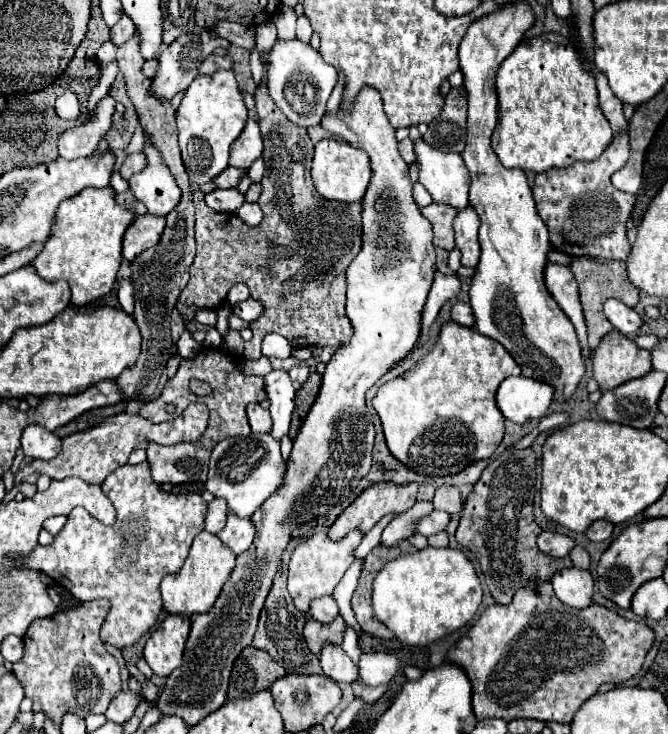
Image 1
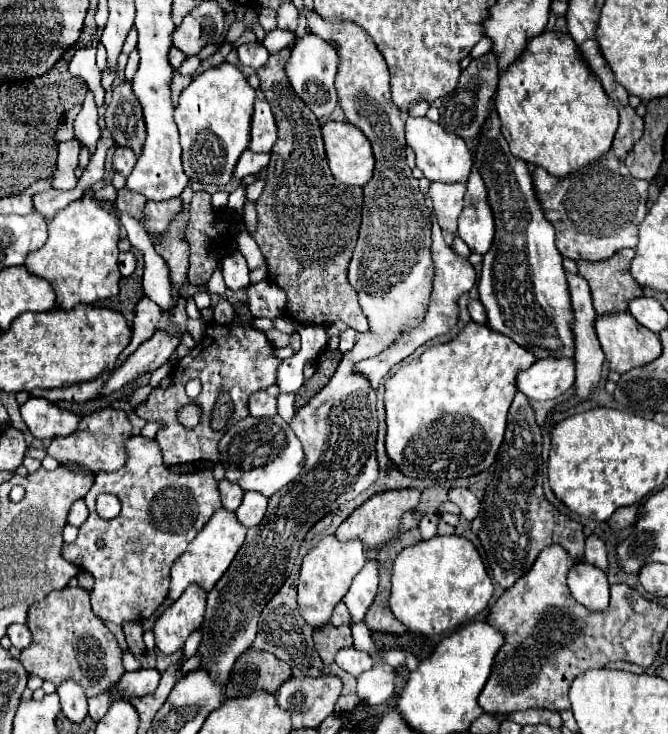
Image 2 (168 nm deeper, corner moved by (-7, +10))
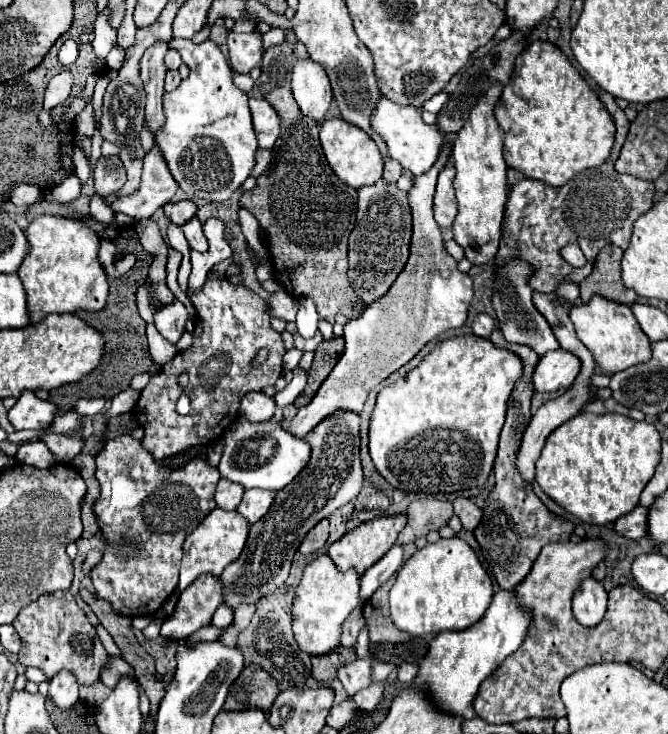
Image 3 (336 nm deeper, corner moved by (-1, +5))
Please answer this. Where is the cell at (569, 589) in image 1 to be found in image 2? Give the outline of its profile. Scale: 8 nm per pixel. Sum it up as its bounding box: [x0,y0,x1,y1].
[568,562,610,610]

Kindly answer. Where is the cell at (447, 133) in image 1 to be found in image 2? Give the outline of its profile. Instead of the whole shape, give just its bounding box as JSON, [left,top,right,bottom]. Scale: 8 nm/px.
[438,54,498,140]

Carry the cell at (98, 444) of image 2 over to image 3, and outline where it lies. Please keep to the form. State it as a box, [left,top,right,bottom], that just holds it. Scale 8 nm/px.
[42,432,84,463]

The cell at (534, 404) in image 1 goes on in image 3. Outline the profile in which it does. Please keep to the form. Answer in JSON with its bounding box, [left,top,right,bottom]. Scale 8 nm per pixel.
[534,349,580,393]

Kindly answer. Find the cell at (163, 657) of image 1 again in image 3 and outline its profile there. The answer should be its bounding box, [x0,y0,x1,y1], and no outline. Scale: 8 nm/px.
[160,575,222,639]

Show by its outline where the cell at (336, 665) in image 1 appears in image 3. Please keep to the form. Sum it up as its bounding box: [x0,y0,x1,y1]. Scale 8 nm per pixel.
[338,659,372,695]

